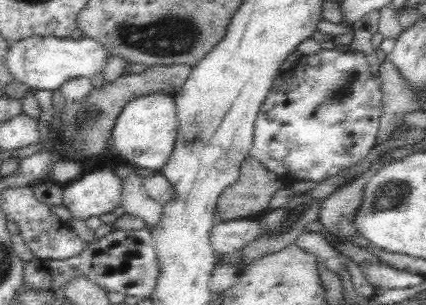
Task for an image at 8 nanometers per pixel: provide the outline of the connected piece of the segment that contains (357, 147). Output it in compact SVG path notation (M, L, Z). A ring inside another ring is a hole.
M322 49L316 54L302 55L293 68L281 72L259 109L250 157L286 184L302 180L319 182L360 163L376 146L384 97L368 61L362 52L341 55L335 49Z

